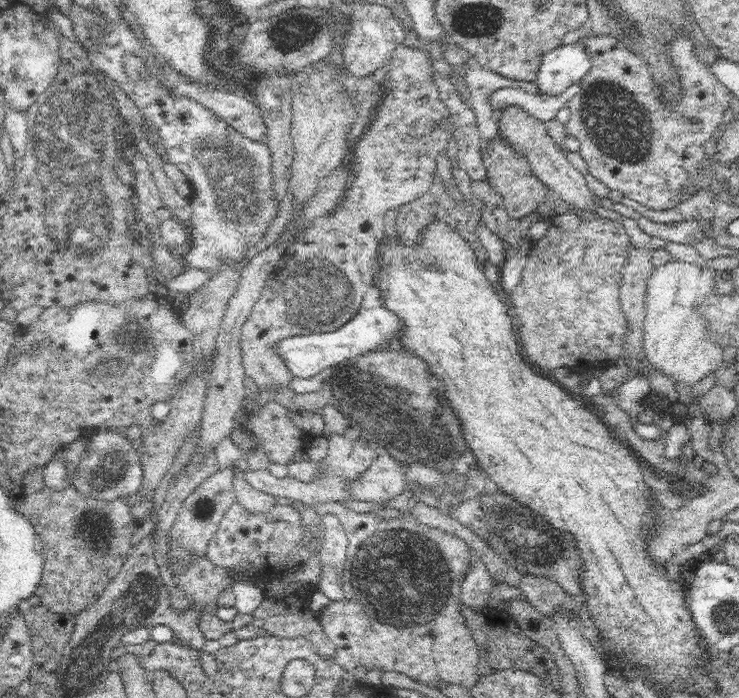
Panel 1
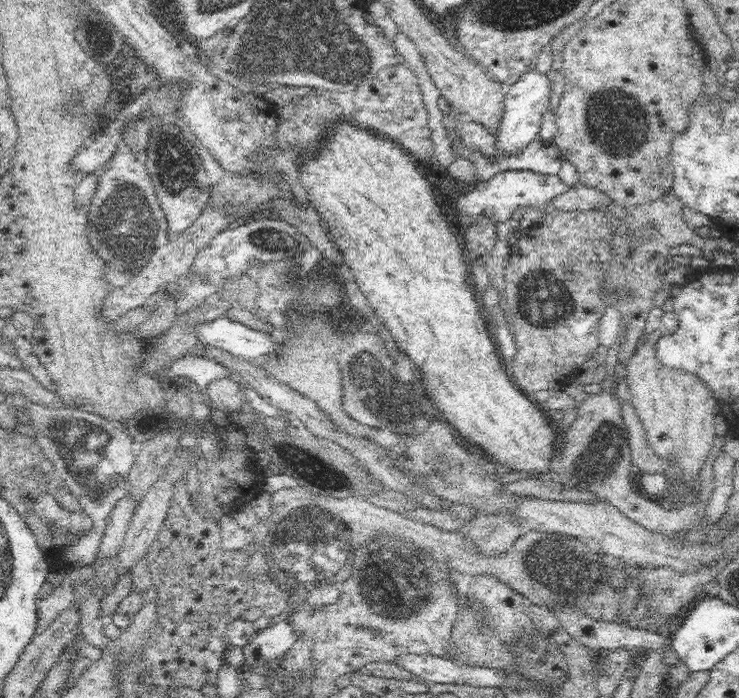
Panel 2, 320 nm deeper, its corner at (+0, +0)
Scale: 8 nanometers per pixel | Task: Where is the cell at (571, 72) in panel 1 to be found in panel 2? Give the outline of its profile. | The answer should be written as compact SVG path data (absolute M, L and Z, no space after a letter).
M533 69L520 76L518 82L505 93L504 116L496 131L496 146L506 155L517 155L538 139L543 115L549 110L551 82L544 72Z

